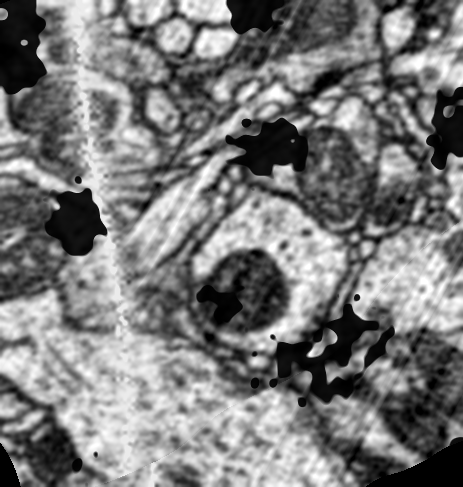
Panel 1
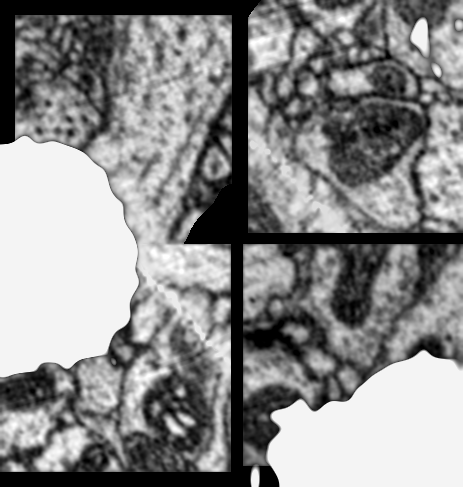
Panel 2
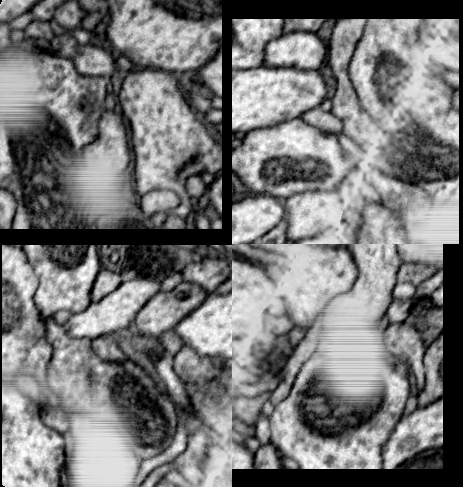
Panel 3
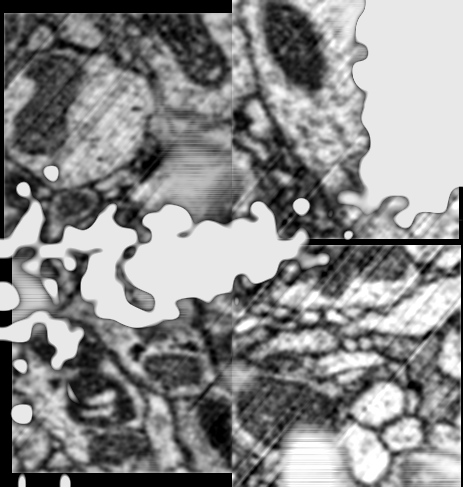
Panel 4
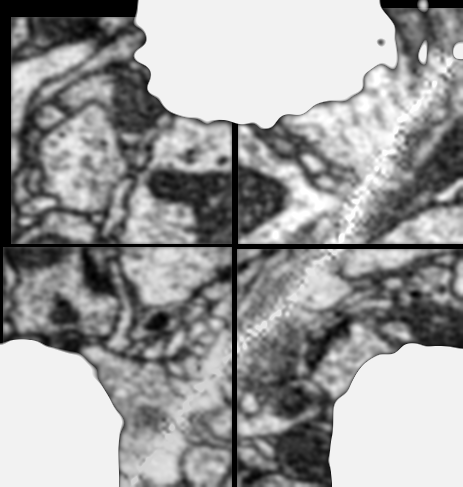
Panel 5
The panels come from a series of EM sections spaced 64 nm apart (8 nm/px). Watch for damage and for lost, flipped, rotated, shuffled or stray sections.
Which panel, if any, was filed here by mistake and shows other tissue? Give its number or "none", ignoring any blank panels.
3

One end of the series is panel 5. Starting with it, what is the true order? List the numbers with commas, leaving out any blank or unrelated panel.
5, 1, 2, 4

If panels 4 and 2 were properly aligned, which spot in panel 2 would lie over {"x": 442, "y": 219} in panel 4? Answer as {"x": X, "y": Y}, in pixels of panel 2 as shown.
{"x": 175, "y": 148}

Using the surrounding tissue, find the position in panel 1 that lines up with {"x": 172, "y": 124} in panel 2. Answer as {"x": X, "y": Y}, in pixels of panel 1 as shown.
{"x": 54, "y": 379}

